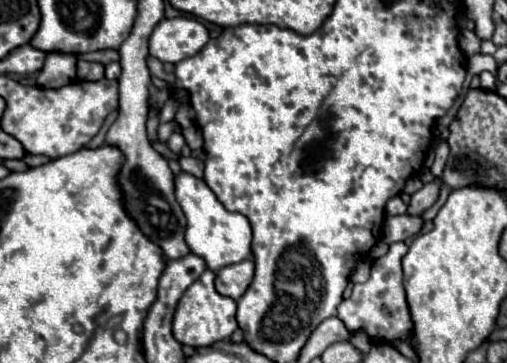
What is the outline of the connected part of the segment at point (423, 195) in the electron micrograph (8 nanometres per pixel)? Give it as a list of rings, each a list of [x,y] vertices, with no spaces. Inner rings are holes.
[[[435,178],[433,182],[423,184],[423,188],[417,190],[417,192],[411,196],[411,204],[409,204],[409,210],[407,210],[407,212],[419,216],[419,214],[425,212],[427,208],[431,208],[431,206],[437,202],[437,198],[439,198],[441,186],[443,186],[443,180],[441,180],[441,178]]]

